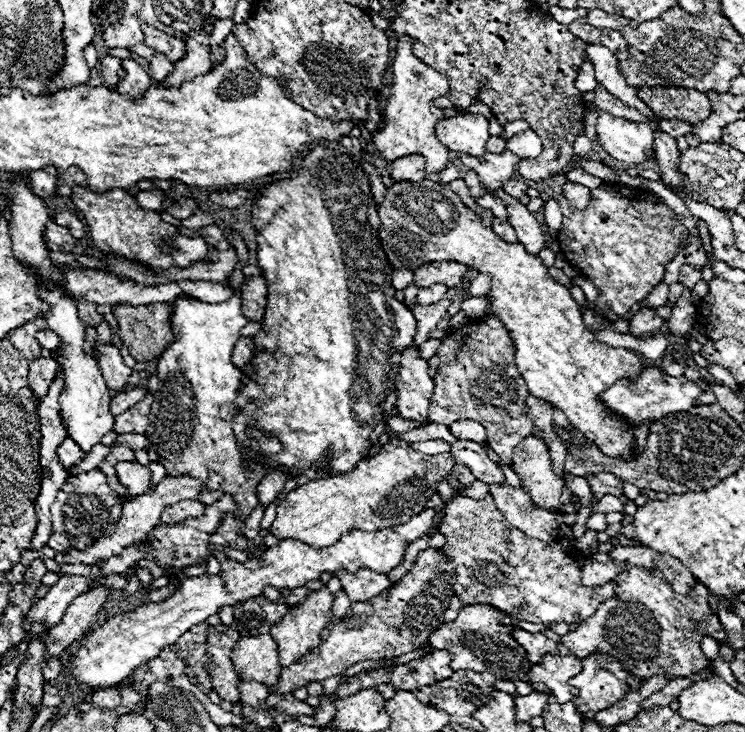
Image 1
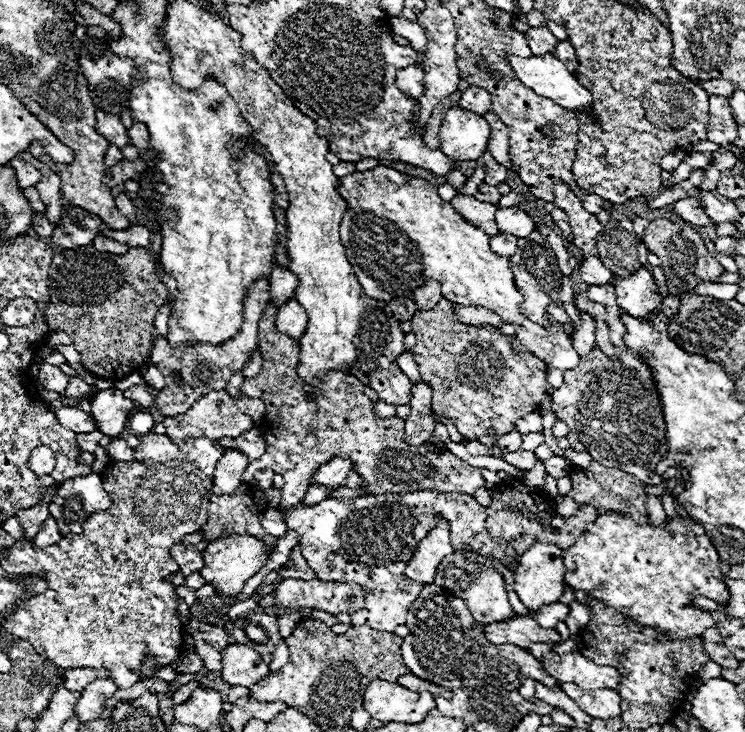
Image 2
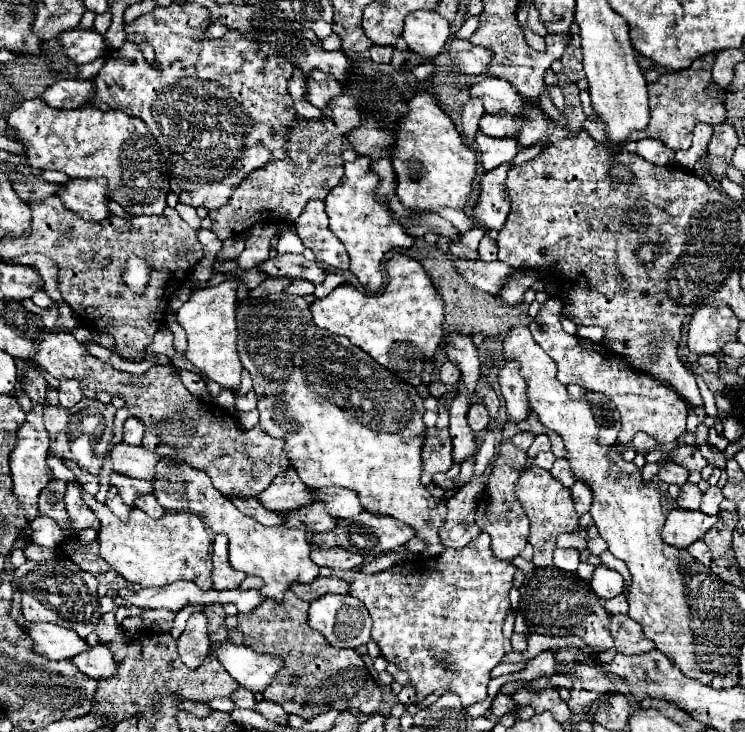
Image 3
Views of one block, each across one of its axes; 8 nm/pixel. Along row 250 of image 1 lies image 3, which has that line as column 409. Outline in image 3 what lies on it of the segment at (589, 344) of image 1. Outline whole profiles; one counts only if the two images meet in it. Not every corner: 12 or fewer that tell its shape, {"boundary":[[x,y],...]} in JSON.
{"boundary":[[304,298],[238,304],[260,426],[440,546],[424,406]]}

